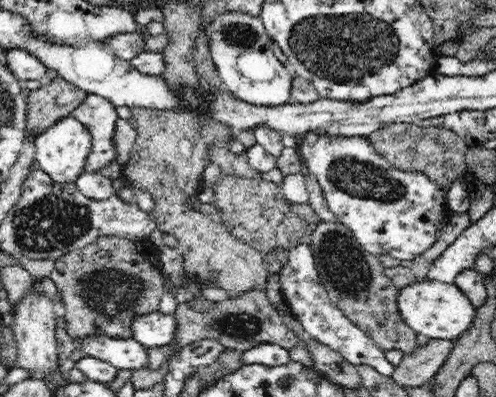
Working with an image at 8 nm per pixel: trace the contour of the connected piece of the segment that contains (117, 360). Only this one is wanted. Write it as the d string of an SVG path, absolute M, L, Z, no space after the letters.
M99 336L85 340L78 347L85 356L107 362L116 368L134 371L148 367L148 349L133 338L112 339Z

